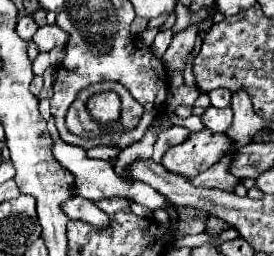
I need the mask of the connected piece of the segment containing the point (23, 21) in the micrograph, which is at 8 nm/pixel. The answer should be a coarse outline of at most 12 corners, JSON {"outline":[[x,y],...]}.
{"outline":[[23,16],[17,22],[17,34],[31,40],[37,32],[33,16]]}

